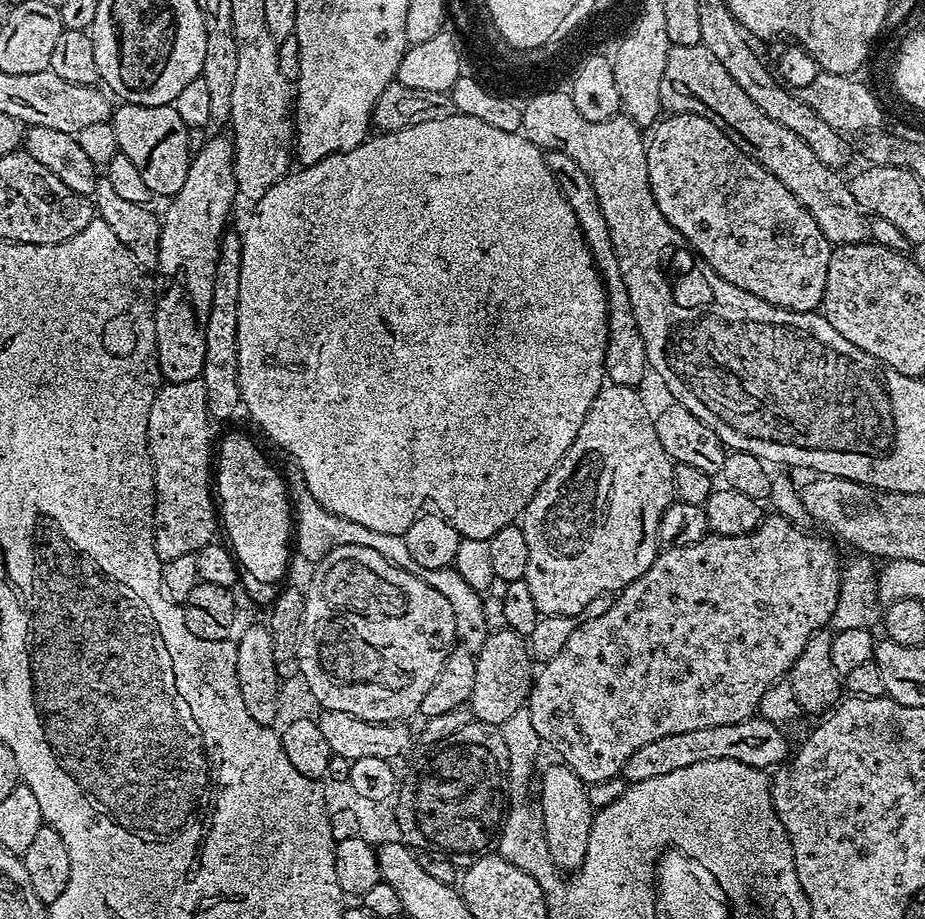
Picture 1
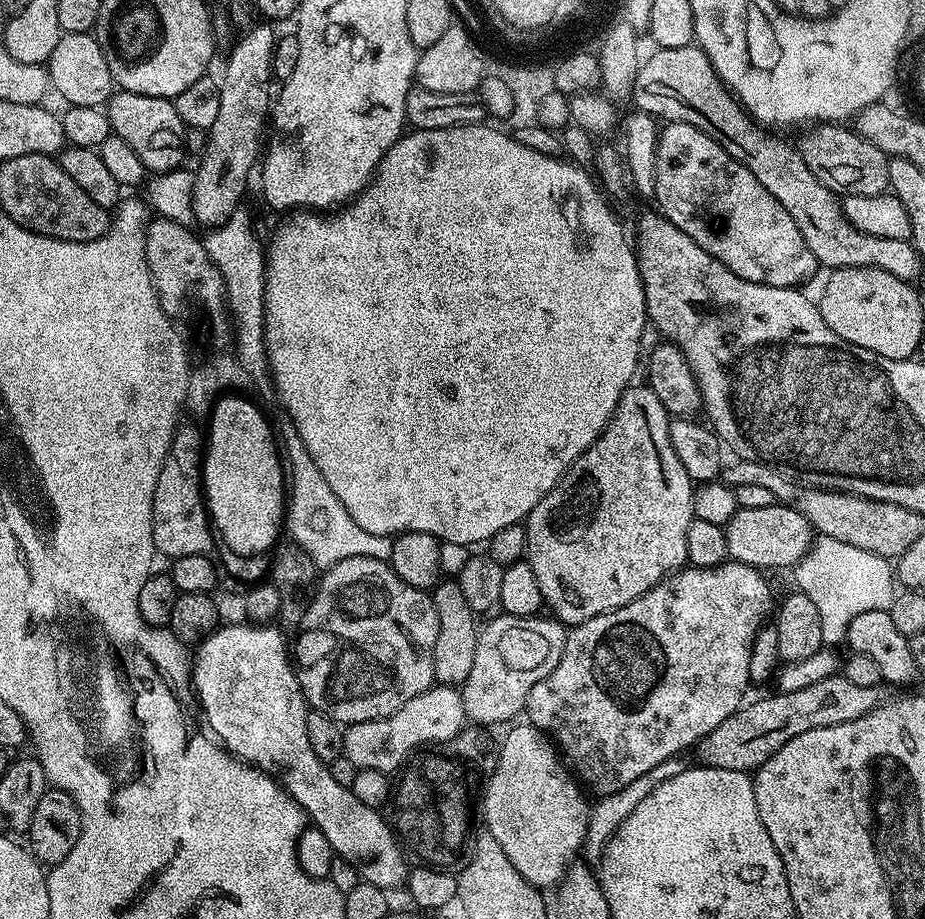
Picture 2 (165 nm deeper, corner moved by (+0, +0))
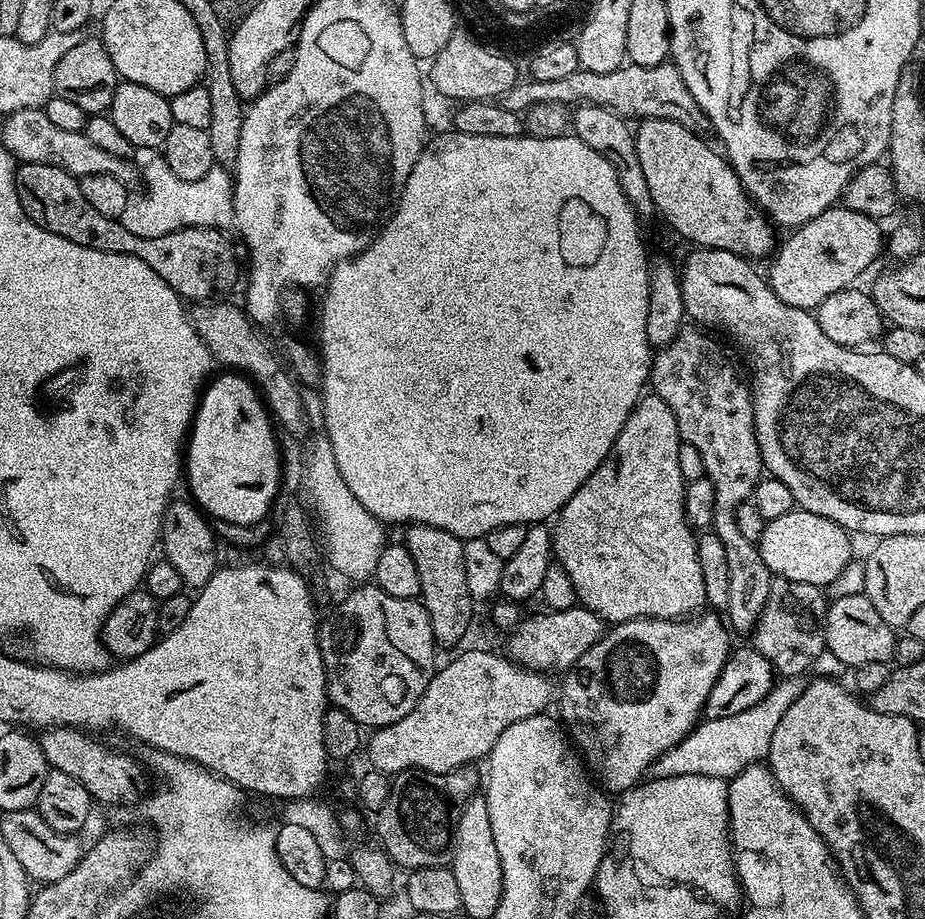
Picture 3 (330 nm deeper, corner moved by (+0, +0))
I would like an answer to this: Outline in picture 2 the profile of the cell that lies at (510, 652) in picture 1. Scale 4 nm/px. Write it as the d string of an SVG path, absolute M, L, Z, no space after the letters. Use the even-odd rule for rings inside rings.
M493 615L488 625L479 629L474 650L474 667L464 679L460 697L465 717L473 725L500 724L525 711L528 695L542 678L558 666L564 644L568 640L565 625L555 618L543 620L543 615Z

